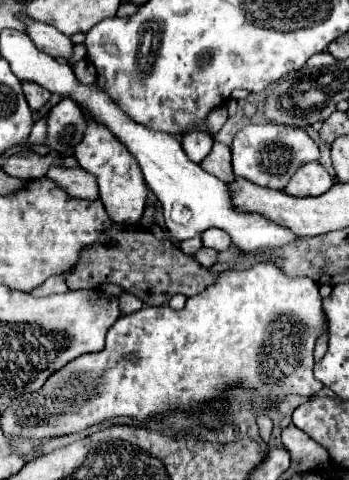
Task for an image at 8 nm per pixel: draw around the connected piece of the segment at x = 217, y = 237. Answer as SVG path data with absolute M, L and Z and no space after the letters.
M208 228L208 230L202 234L202 242L204 242L204 246L222 252L222 250L226 250L226 244L230 244L230 238L228 238L222 230Z

